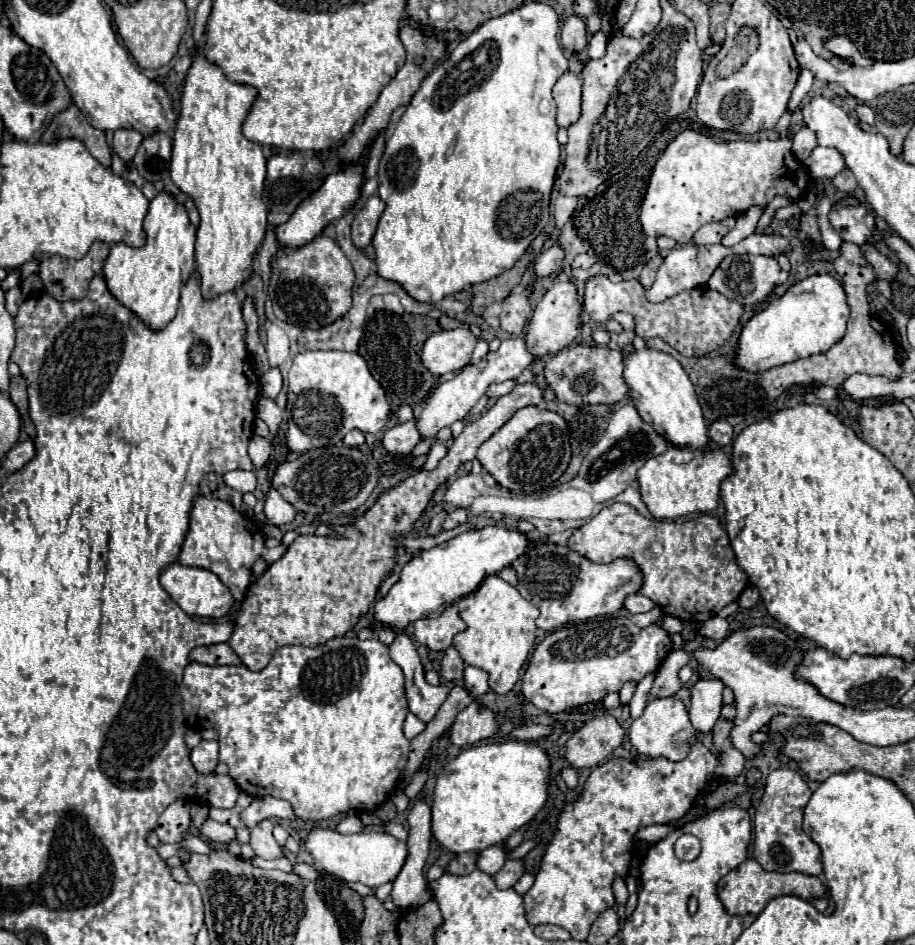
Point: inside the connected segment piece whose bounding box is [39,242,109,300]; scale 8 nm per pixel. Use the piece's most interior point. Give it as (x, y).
(64, 278)

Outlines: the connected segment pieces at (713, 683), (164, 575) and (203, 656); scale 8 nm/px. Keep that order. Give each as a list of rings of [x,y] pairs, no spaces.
[[[699,678],[691,688],[691,706],[689,720],[699,734],[711,734],[719,712],[721,712],[721,680],[705,680]]]
[[[175,562],[161,572],[161,586],[181,606],[181,610],[185,610],[189,616],[219,620],[233,606],[233,596],[227,590],[227,586],[213,572],[203,570],[203,568],[191,568],[191,566],[183,566],[183,564]]]
[[[213,644],[213,646],[197,646],[191,650],[189,656],[193,662],[219,666],[219,664],[241,664],[239,656],[227,644]]]

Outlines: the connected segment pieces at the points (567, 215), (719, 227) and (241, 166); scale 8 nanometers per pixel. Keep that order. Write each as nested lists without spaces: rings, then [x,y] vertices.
[[[559,196],[555,200],[555,228],[563,228],[565,224],[570,220],[571,216],[575,212],[577,207],[577,198],[568,196]]]
[[[727,218],[727,220],[719,220],[719,222],[711,222],[705,224],[703,228],[699,228],[699,232],[693,236],[695,244],[717,244],[721,242],[721,238],[735,226],[735,218]]]
[[[203,44],[199,46],[181,92],[179,120],[173,136],[171,178],[181,192],[189,194],[195,200],[195,206],[201,216],[195,242],[195,260],[197,272],[201,274],[201,290],[207,298],[235,290],[249,278],[251,256],[263,242],[267,228],[267,206],[263,204],[261,194],[265,182],[265,156],[257,142],[251,142],[243,136],[243,122],[249,116],[257,94],[259,92],[255,86],[231,82],[217,64],[205,58]]]

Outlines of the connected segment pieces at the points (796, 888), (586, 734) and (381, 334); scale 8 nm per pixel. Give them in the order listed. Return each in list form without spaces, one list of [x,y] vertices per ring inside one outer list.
[[[749,858],[743,864],[739,864],[739,868],[731,870],[727,876],[723,876],[719,880],[719,898],[725,906],[725,910],[729,914],[759,914],[763,912],[763,908],[767,906],[769,900],[777,898],[777,896],[799,896],[803,900],[815,900],[825,896],[827,886],[817,878],[817,876],[809,876],[809,874],[801,874],[801,872],[791,872],[791,874],[781,874],[781,872],[767,872],[759,866],[757,860]]]
[[[611,714],[589,720],[567,742],[567,760],[575,768],[599,766],[623,740],[623,728]]]
[[[375,312],[373,320],[369,320],[363,328],[363,338],[359,344],[359,354],[367,360],[367,366],[373,378],[383,386],[389,398],[395,398],[395,404],[421,404],[431,390],[437,386],[437,378],[421,364],[419,350],[423,348],[429,334],[439,332],[441,326],[431,316],[417,316],[417,314],[389,314],[389,312]]]

